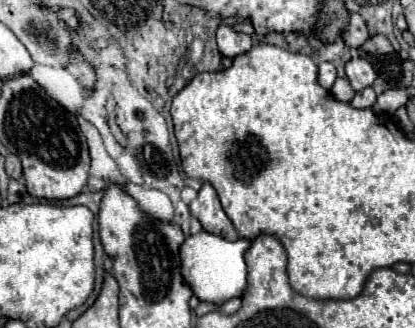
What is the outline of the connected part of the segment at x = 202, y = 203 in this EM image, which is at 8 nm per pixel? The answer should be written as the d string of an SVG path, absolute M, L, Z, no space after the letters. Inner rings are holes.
M203 183L197 199L189 207L191 207L191 215L195 219L199 219L199 223L203 225L205 231L217 233L221 237L229 237L229 241L239 239L239 235L237 235L231 219L225 215L211 183Z

